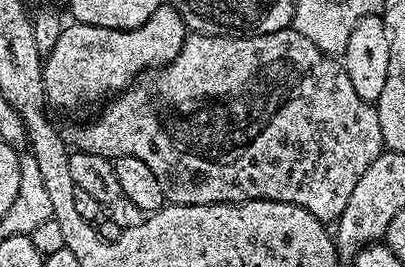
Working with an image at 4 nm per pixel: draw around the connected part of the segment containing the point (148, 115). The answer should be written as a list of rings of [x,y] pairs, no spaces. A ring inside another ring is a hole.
[[[292,26],[275,30],[275,34],[258,36],[186,35],[183,50],[170,64],[137,77],[124,92],[109,102],[94,124],[85,124],[74,130],[73,140],[71,136],[72,147],[83,152],[94,152],[114,162],[128,156],[139,158],[139,162],[144,162],[151,169],[151,174],[159,178],[159,186],[163,186],[166,201],[171,204],[228,204],[242,200],[274,200],[303,206],[303,210],[311,210],[315,218],[333,222],[343,214],[343,206],[347,206],[347,198],[351,198],[355,182],[363,178],[363,170],[367,170],[367,166],[371,166],[371,162],[375,162],[375,158],[385,148],[376,107],[363,102],[363,98],[355,94],[351,78],[334,57],[326,56],[319,50],[319,46],[315,46],[315,42],[311,42],[311,38],[305,38]]]

